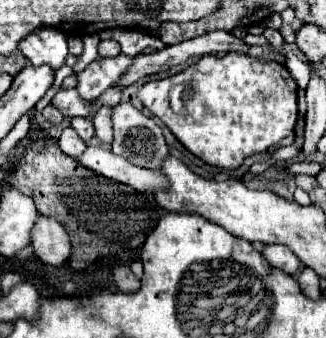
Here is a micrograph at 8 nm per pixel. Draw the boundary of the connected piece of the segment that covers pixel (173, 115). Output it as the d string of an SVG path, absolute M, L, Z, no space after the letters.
M226 52L222 56L214 56L214 54L202 56L184 74L176 74L174 78L152 80L142 84L136 92L136 98L154 116L158 116L194 156L198 156L210 166L236 170L242 166L244 158L258 152L266 152L288 134L294 134L294 126L298 118L296 92L298 86L284 64L258 60L244 52Z

